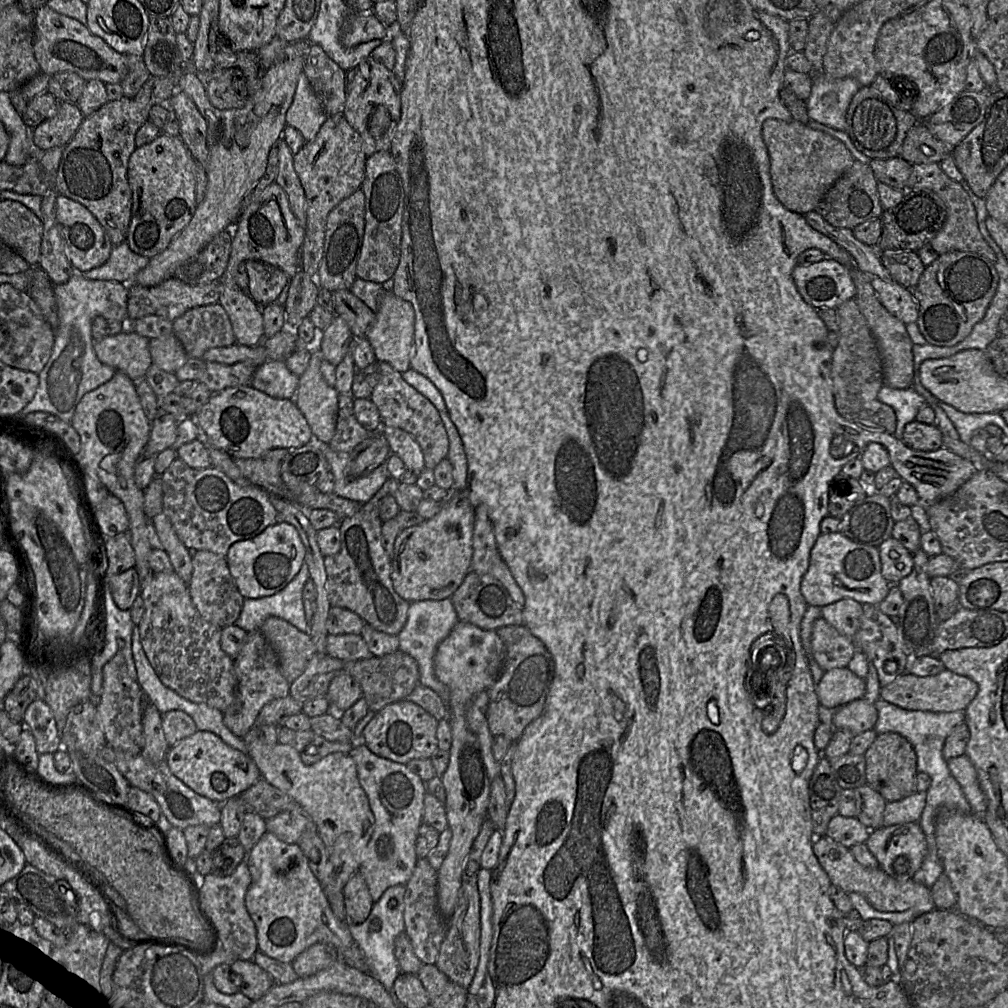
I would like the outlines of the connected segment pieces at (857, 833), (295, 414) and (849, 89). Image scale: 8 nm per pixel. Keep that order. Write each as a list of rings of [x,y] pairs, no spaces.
[[[837,815],[830,820],[826,836],[847,848],[851,848],[852,846],[866,842],[871,831],[871,829],[855,817]]]
[[[251,385],[229,387],[213,392],[208,402],[192,418],[206,435],[208,445],[225,451],[234,459],[258,458],[275,448],[299,448],[307,444],[313,435],[305,416],[294,400],[271,397]]]
[[[825,72],[812,75],[811,93],[806,100],[809,118],[846,132],[847,110],[862,86],[850,77],[834,78]]]

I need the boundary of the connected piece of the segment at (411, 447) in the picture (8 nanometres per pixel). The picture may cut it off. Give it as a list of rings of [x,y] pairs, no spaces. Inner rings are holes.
[[[382,426],[380,431],[389,443],[391,454],[397,455],[405,464],[405,472],[398,482],[416,484],[425,468],[420,445],[411,434],[402,429]]]

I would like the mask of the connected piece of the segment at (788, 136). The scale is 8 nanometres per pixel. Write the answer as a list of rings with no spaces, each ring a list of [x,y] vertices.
[[[766,119],[762,125],[762,137],[770,157],[773,191],[788,210],[798,214],[813,211],[832,185],[855,162],[839,139],[794,119]]]

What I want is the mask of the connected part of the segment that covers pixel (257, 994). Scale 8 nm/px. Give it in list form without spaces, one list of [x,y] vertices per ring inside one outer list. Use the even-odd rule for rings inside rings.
[[[237,960],[231,966],[230,981],[252,1002],[259,1000],[275,984],[273,978],[253,960]]]

